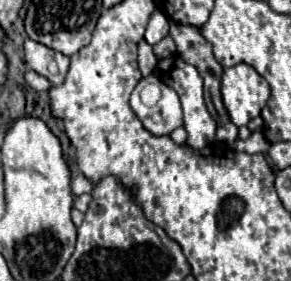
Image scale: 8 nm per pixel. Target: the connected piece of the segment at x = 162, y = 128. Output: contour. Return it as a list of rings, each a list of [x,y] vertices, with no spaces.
[[[162,84],[162,98],[154,106],[144,106],[140,102],[140,92],[134,90],[130,96],[130,106],[134,114],[142,120],[144,128],[156,136],[170,134],[174,128],[182,126],[182,108],[178,94]]]

